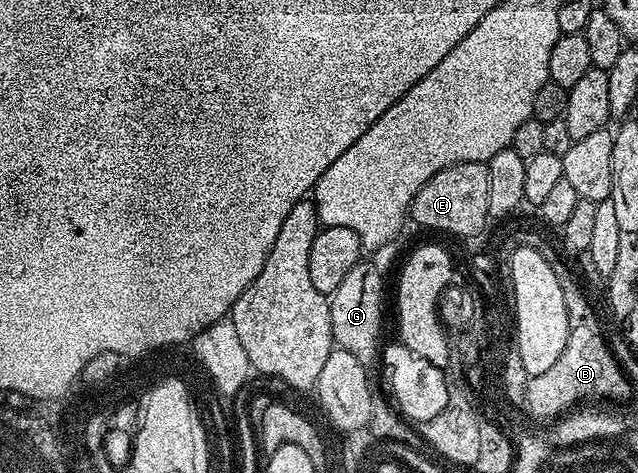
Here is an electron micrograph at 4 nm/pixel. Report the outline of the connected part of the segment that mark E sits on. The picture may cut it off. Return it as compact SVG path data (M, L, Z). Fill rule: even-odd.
M460 162L443 168L419 188L411 207L412 221L426 226L429 230L442 230L445 236L451 236L454 230L474 230L481 217L487 212L487 196L491 192L491 183L487 181L487 168L483 162Z

